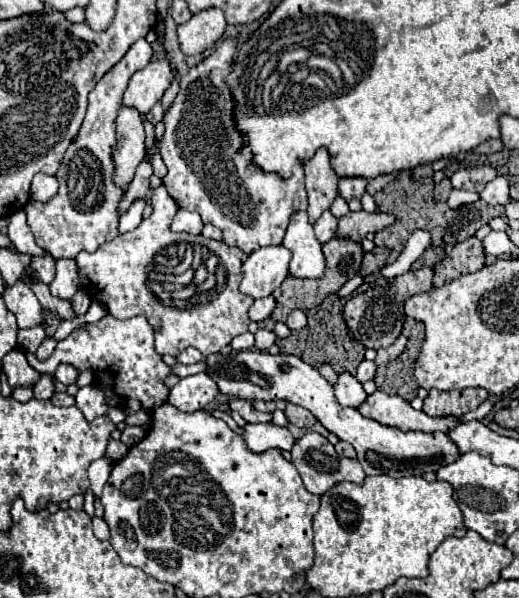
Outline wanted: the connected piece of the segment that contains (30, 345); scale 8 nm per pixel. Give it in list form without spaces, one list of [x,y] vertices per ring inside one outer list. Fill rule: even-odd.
[[[41,325],[20,329],[17,336],[18,346],[28,353],[35,354],[36,350],[46,338],[46,333]]]

